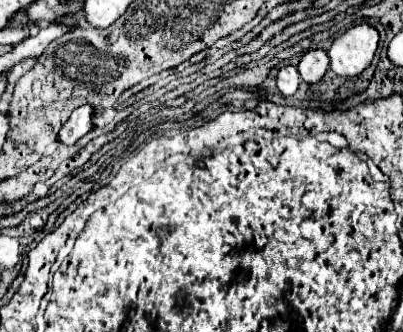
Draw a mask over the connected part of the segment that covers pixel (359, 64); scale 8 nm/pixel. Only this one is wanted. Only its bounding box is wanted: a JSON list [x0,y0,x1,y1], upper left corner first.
[328,23,378,77]

